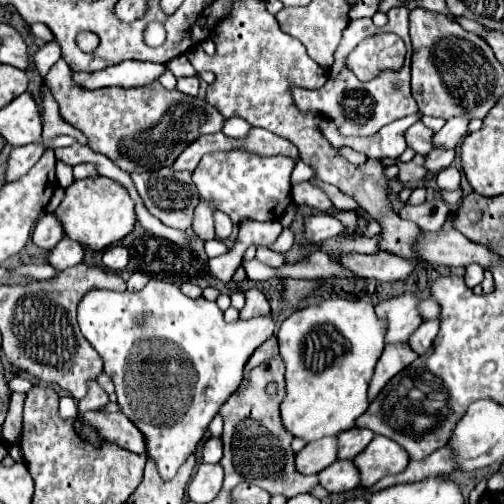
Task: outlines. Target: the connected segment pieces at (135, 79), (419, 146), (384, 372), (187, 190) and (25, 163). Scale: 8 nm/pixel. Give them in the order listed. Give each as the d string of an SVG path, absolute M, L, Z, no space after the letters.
M125 60L111 68L105 68L101 72L73 72L73 80L77 86L83 86L87 90L103 88L103 86L145 86L157 80L167 70L165 64L153 64L153 62L137 62L137 60Z
M415 122L411 128L405 130L407 146L413 148L417 154L423 154L423 156L433 150L433 146L431 146L431 136L433 136L433 130L425 128L421 122Z
M389 344L385 346L377 366L375 366L375 374L373 380L369 384L369 402L373 402L377 398L377 394L385 388L385 384L399 374L405 366L409 366L413 360L417 358L417 354L409 348L409 344Z
M161 168L155 172L133 172L131 174L139 196L143 198L147 210L159 218L165 226L177 230L189 230L193 220L193 210L199 204L199 192L191 180L191 172L175 172L173 168Z
M27 144L21 148L13 148L9 158L7 158L7 172L5 172L5 180L7 182L15 182L21 176L25 176L41 158L43 154L43 146L41 144Z

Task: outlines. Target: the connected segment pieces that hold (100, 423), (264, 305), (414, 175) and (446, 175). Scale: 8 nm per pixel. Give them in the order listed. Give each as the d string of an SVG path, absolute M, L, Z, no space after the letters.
M85 412L79 414L83 422L87 422L95 432L99 432L105 440L119 444L125 450L143 454L145 452L145 440L141 440L141 432L133 426L131 420L123 416L123 412L107 414L107 412Z
M251 288L251 290L247 290L247 292L245 292L245 298L247 298L247 302L245 302L245 306L241 308L239 318L249 320L249 318L263 316L263 314L269 314L269 312L271 312L269 302L267 302L267 298L263 296L263 292L261 292L261 290Z
M415 156L411 162L399 162L397 160L397 166L399 166L399 174L397 174L397 180L399 182L417 182L425 176L425 168L423 168L423 156Z
M449 166L449 168L445 168L445 170L441 170L437 174L437 186L441 190L457 190L459 188L459 180L461 180L461 174L453 166Z

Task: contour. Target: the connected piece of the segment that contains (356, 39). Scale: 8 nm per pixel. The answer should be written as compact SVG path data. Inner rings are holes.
M399 6L399 8L391 8L389 12L389 22L383 28L375 28L375 24L369 18L361 18L361 20L351 20L349 26L343 30L343 42L337 48L337 60L333 64L333 68L329 70L329 78L325 82L325 86L321 86L319 90L305 90L305 88L293 88L293 98L299 106L301 112L313 110L317 114L329 116L339 132L343 136L371 136L375 134L379 128L383 128L385 124L399 120L403 116L415 114L417 112L417 104L411 96L411 40L409 40L409 8ZM379 32L393 32L397 36L403 38L403 42L407 44L407 58L405 58L405 66L398 71L384 70L379 78L373 78L371 82L359 82L355 78L355 74L351 70L345 68L345 56L349 54L359 44L363 38L379 34Z

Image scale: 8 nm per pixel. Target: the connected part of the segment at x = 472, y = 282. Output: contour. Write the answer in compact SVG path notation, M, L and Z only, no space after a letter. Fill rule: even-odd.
M469 264L467 272L465 272L465 282L467 282L467 286L469 286L469 288L477 286L477 284L483 280L483 272L485 272L485 270L483 270L479 264Z

